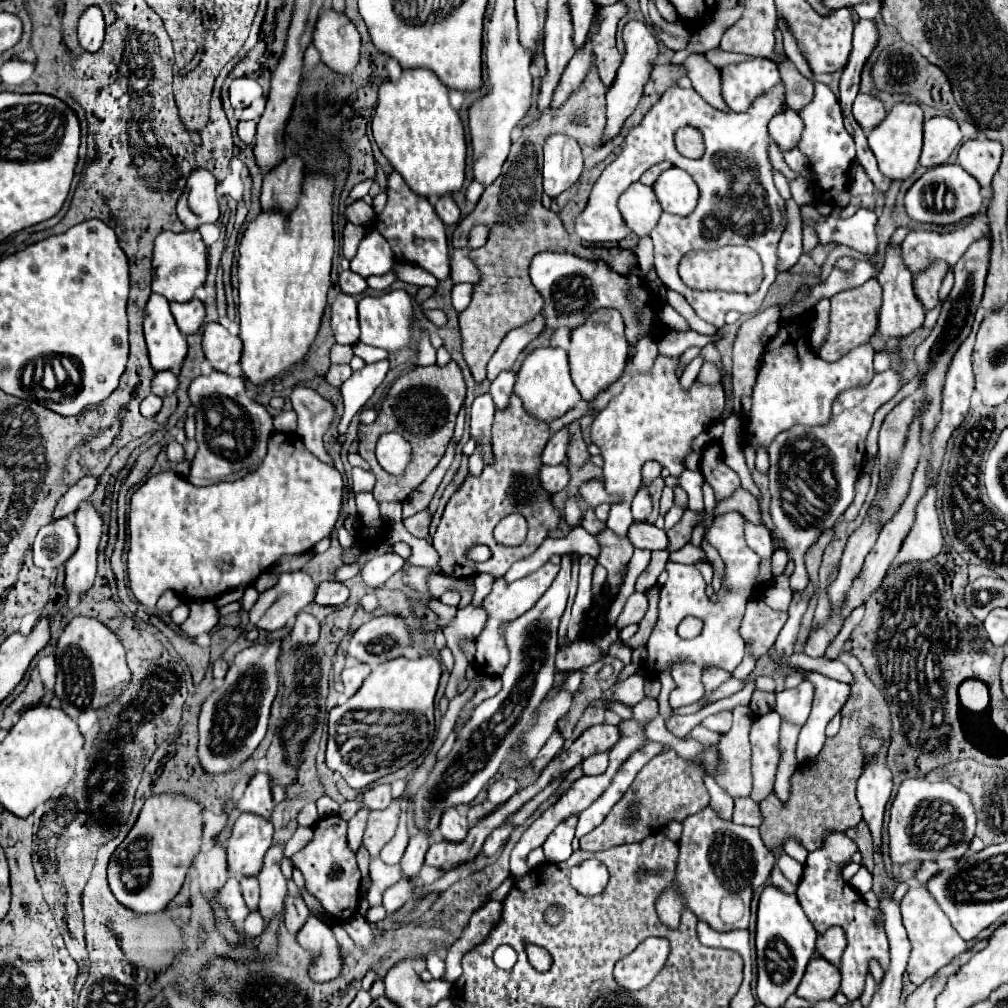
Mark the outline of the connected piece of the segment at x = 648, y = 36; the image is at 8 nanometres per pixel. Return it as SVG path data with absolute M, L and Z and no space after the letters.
M630 20L626 22L624 30L622 30L622 40L624 40L624 56L622 56L622 64L616 72L616 78L614 82L610 84L608 88L608 126L606 126L606 142L616 138L620 126L624 124L624 120L634 112L634 108L638 106L640 98L644 96L644 86L650 78L650 72L652 72L652 66L654 66L654 60L658 58L658 40L656 36L652 34L652 28L644 22L644 20Z

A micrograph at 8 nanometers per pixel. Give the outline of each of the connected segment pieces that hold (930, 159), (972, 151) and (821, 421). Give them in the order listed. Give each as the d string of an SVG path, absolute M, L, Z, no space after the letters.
M934 116L934 118L926 120L924 122L924 148L922 148L920 164L926 168L944 164L960 140L962 140L962 132L952 118Z
M966 140L958 150L958 164L972 174L982 188L990 188L990 182L1000 166L1002 144L994 140Z
M802 312L798 316L792 318L780 318L778 324L778 332L774 338L768 340L766 344L766 352L762 358L762 366L758 370L754 388L752 388L752 408L750 408L750 416L744 422L744 436L746 442L758 450L758 448L768 448L770 442L784 430L790 430L796 424L802 426L826 426L832 414L832 404L836 400L838 394L848 390L848 388L864 388L870 384L870 380L874 378L874 366L872 366L872 358L874 358L874 348L870 344L864 344L852 352L848 352L846 356L842 356L836 362L826 362L820 360L814 350L810 348L808 342L808 332L804 330L808 324L808 316L810 312Z

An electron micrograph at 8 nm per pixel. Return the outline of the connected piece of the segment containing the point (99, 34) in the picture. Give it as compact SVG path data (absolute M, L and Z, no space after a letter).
M88 6L80 16L80 24L78 24L78 40L82 48L88 52L100 50L104 42L104 28L106 22L100 6Z

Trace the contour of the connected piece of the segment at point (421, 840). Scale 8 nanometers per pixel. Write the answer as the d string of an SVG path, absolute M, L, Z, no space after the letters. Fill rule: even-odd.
M564 554L558 576L554 578L554 582L546 590L546 594L536 602L536 606L532 606L528 612L524 612L516 620L504 622L500 626L502 638L506 640L506 646L510 652L510 662L508 662L504 674L500 676L504 686L496 696L492 696L476 706L470 722L458 736L448 758L436 762L426 784L416 792L414 810L416 810L416 826L420 830L410 838L406 852L400 860L404 876L414 878L416 872L420 870L420 866L424 864L424 856L426 856L426 852L430 848L430 840L432 840L432 834L426 828L432 828L432 832L434 832L438 820L440 820L440 826L438 826L440 838L450 840L450 842L460 842L466 836L468 826L470 826L468 820L464 816L460 816L458 808L448 808L448 806L468 804L478 796L478 792L482 788L486 788L486 784L492 780L492 776L498 772L502 760L510 752L512 744L524 734L526 726L532 722L536 710L540 708L548 690L552 688L554 674L556 674L554 658L556 658L556 650L558 650L556 632L558 632L560 616L564 614L564 608L568 602L570 568L572 568L570 556Z

